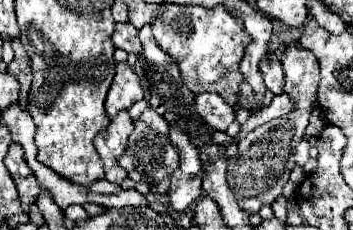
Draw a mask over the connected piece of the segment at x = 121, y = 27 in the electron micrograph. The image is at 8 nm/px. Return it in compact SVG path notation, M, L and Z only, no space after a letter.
M116 24L116 30L114 30L114 36L112 36L116 48L120 50L126 50L128 54L140 54L142 52L142 46L140 46L140 40L138 40L138 30L132 26L132 24Z

